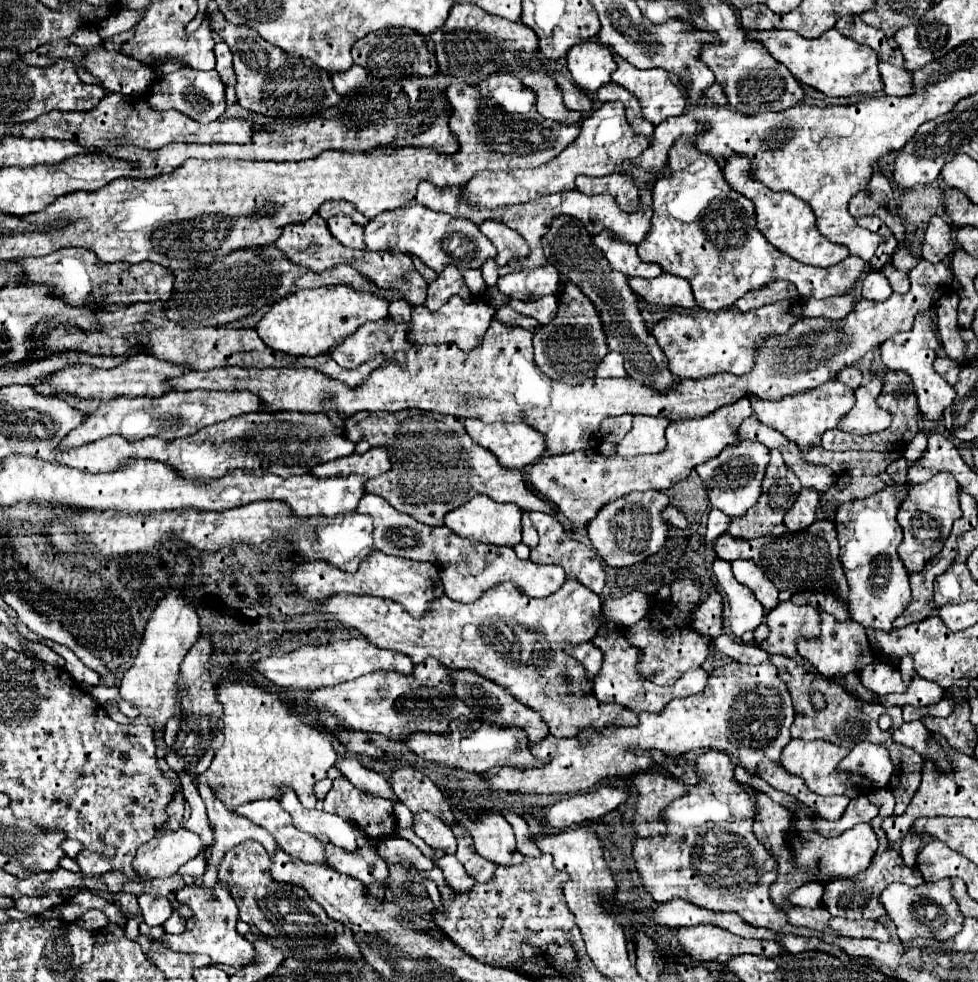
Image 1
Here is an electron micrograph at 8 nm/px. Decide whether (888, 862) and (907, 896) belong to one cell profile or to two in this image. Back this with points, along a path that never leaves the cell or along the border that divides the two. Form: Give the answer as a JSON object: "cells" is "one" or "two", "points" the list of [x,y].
{"cells":"two","points":[[886,915],[879,896],[889,884],[898,881],[915,887],[924,884],[924,881]]}

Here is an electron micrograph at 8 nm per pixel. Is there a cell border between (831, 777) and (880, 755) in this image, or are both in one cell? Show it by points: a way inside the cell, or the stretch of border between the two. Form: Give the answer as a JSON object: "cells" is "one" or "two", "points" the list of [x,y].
{"cells":"two","points":[[850,749],[847,756],[839,762],[838,769],[866,778],[868,781],[871,781],[872,789]]}

